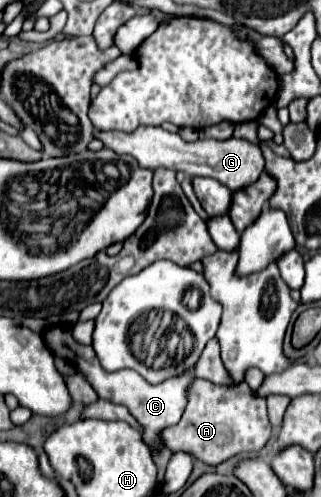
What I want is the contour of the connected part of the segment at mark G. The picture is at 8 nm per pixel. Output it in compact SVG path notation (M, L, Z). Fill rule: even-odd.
M139 126L139 130L133 132L101 132L93 130L93 138L101 140L105 148L117 152L117 154L129 154L133 156L139 166L155 170L155 168L171 168L171 170L181 170L189 178L193 176L207 176L219 180L223 186L227 186L231 192L247 188L251 182L255 182L263 168L265 160L261 154L261 148L257 144L251 144L247 140L239 138L227 138L227 140L195 140L195 142L185 142L179 134L171 134L159 126Z

